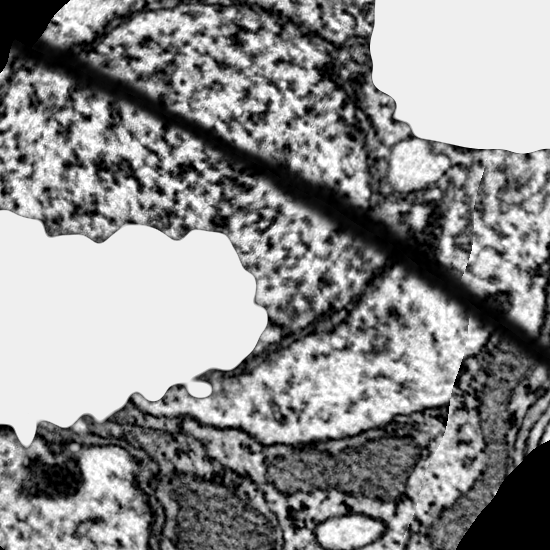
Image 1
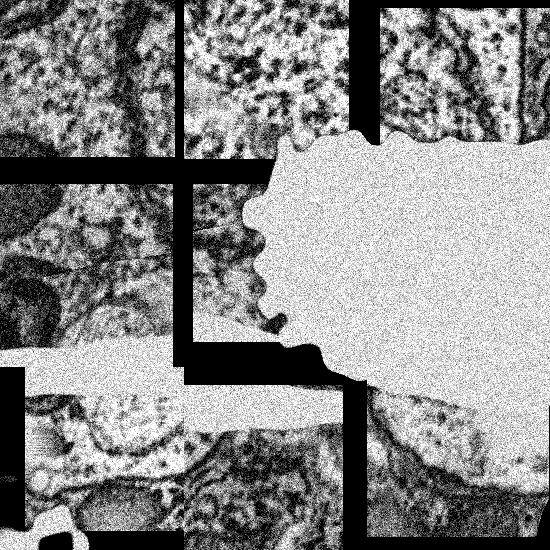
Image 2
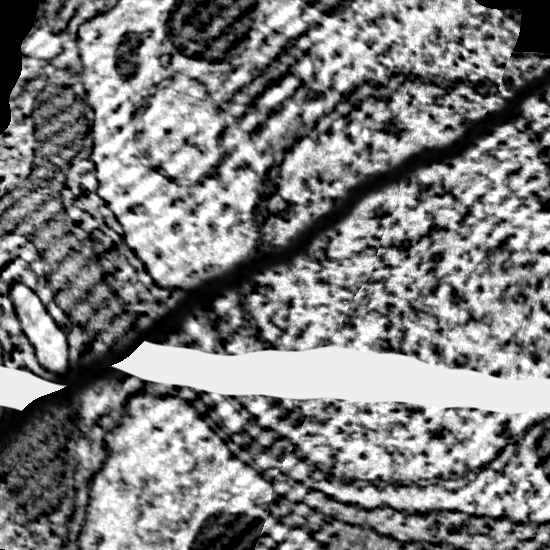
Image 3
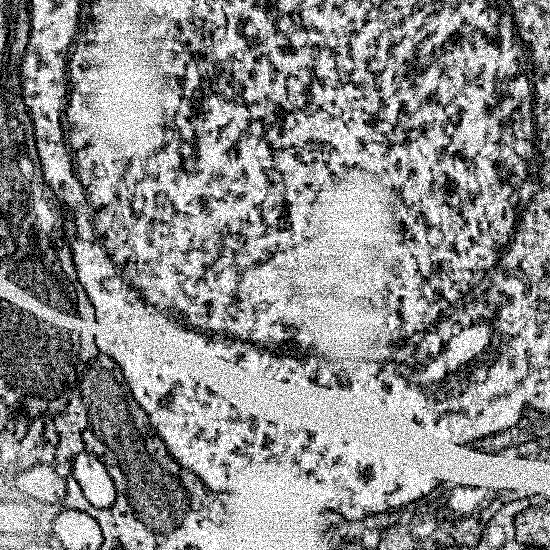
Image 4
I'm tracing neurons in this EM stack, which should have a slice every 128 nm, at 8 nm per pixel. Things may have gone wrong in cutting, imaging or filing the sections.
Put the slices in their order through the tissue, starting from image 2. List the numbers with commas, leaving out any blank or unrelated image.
2, 3, 1, 4

